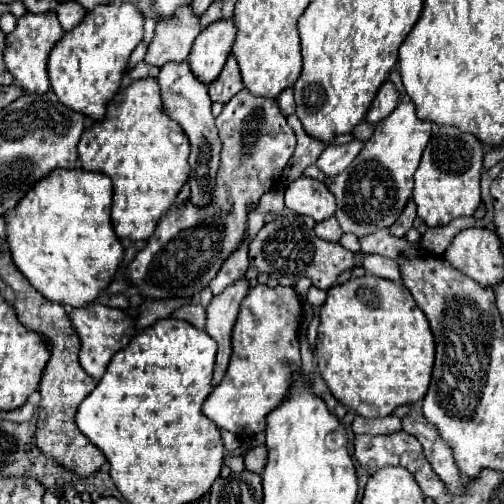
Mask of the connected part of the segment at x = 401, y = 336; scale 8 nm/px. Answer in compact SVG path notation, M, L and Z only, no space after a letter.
M364 274L328 290L328 298L320 306L314 356L324 382L338 402L364 418L382 418L392 414L400 404L414 404L424 398L432 376L434 338L424 312L418 308L404 284Z

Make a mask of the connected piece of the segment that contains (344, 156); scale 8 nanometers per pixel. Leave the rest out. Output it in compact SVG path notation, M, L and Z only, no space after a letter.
M352 140L348 144L328 144L324 148L324 152L320 154L316 166L326 174L326 176L338 176L340 172L344 172L350 162L356 158L356 154L360 152L364 142L360 140Z

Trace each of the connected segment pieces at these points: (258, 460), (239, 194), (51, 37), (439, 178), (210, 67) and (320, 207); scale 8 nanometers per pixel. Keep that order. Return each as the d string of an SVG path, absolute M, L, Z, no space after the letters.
M256 446L244 456L244 466L250 472L260 474L264 470L264 464L266 464L266 446Z
M246 88L224 104L222 114L216 118L216 128L222 140L222 154L214 198L204 206L192 204L190 198L172 206L126 270L126 280L134 284L146 300L196 300L198 294L210 286L216 272L220 272L220 264L224 264L236 250L236 244L244 240L250 206L276 184L296 148L294 130L282 116L276 100L254 96Z
M26 12L22 18L18 18L18 26L14 32L6 34L6 46L4 46L4 64L14 76L14 82L32 94L44 94L50 90L50 80L46 74L46 60L52 50L52 46L60 40L64 34L56 12L46 14L32 14Z
M434 126L432 138L424 150L422 162L414 174L412 198L418 206L418 216L428 226L444 226L454 218L472 216L480 204L480 174L484 146L476 136L460 132L460 128Z
M220 20L216 24L210 24L210 28L198 34L188 56L188 64L192 74L202 84L208 86L212 80L216 80L234 46L234 36L236 26L232 20Z
M298 178L294 180L284 192L286 208L294 210L296 214L304 214L322 222L336 212L336 200L332 192L318 180L312 178Z

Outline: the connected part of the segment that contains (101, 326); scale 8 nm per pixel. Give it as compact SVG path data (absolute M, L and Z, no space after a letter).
M90 302L82 308L72 308L70 310L70 322L74 326L74 330L78 332L80 336L80 366L84 368L84 372L88 376L92 376L96 382L102 378L110 358L122 350L130 338L136 334L134 330L134 322L118 308L108 308L108 306L102 306L100 302Z

